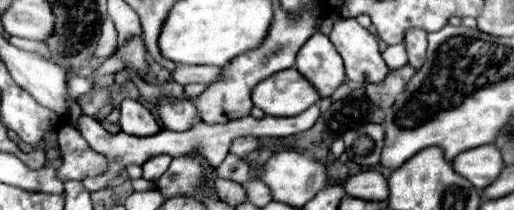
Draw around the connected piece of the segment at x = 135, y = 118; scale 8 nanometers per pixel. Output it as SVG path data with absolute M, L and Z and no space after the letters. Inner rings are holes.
M123 100L121 102L121 130L125 134L145 138L145 136L157 134L161 128L157 120L153 118L153 114L143 104L135 100Z

